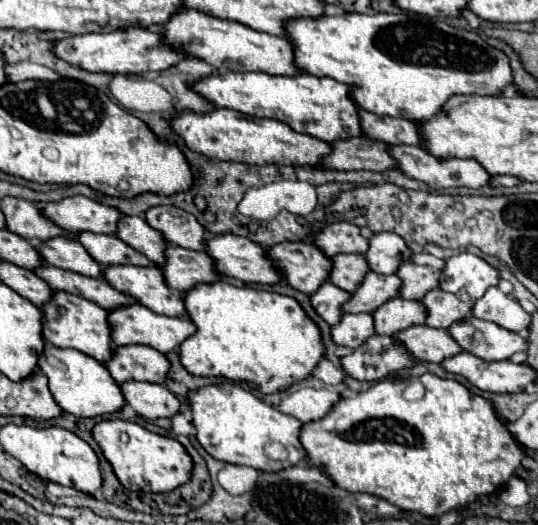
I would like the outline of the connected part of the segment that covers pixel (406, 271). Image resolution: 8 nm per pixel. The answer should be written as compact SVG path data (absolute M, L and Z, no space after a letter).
M403 261L403 265L399 265L395 275L401 279L401 287L399 287L401 299L421 299L427 291L439 287L441 271Z

